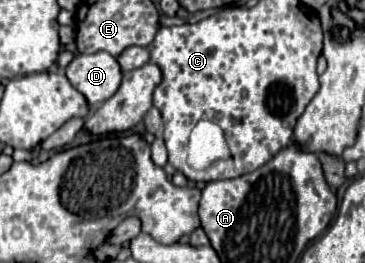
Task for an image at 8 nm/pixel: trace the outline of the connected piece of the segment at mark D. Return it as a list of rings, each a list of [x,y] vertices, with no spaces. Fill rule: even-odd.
[[[98,51],[92,55],[76,55],[66,67],[66,77],[90,105],[98,107],[116,93],[122,71],[110,53]]]

